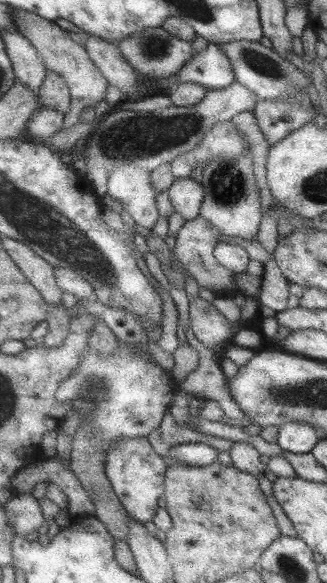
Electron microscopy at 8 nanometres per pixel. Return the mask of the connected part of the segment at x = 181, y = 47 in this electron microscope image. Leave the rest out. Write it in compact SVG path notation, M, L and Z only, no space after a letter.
M161 26L156 28L145 28L139 33L133 34L124 40L112 42L120 47L122 54L136 70L139 70L144 77L164 80L186 64L187 58L191 56L191 41L180 40L171 36Z

